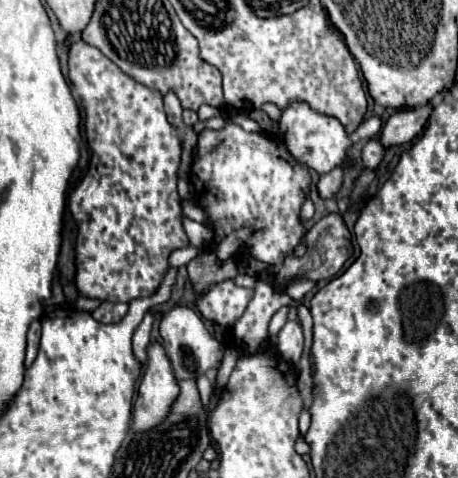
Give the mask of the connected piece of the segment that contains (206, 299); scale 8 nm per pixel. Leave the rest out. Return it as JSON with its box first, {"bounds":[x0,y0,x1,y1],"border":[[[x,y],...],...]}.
{"bounds":[194,281,253,327],"border":[[[233,281],[217,283],[211,291],[207,291],[201,299],[194,301],[194,307],[203,317],[231,327],[243,315],[249,299],[253,297],[251,289],[237,287]]]}

